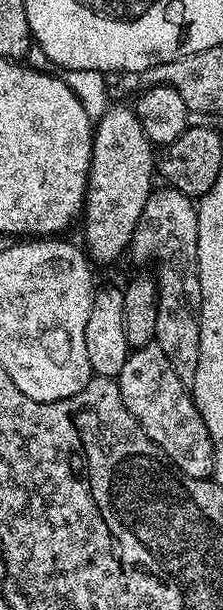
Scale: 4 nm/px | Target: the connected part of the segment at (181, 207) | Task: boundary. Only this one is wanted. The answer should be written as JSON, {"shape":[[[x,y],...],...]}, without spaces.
{"shape":[[[171,187],[157,188],[146,199],[130,244],[130,255],[136,261],[153,261],[158,291],[158,324],[155,344],[162,347],[170,367],[184,385],[191,386],[197,374],[201,354],[200,304],[202,287],[198,275],[197,202]]]}

